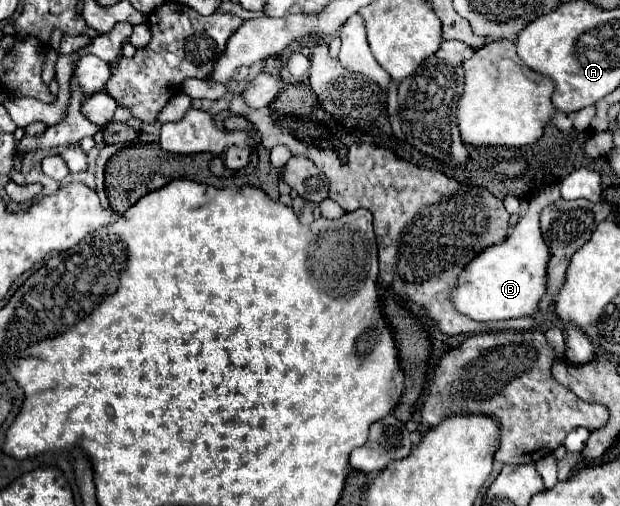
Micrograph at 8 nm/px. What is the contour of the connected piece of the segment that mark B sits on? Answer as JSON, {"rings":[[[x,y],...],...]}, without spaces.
{"rings":[[[559,183],[541,187],[531,199],[523,219],[513,227],[503,243],[485,247],[477,257],[473,257],[463,271],[459,273],[453,289],[451,303],[453,307],[475,319],[475,321],[495,321],[495,319],[513,319],[527,317],[537,311],[537,303],[545,293],[545,267],[549,261],[549,249],[541,239],[539,213],[561,199]]]}

